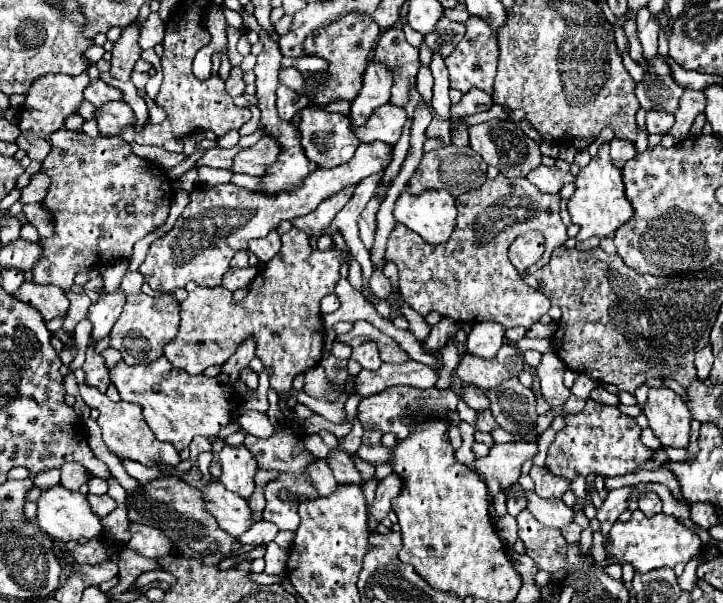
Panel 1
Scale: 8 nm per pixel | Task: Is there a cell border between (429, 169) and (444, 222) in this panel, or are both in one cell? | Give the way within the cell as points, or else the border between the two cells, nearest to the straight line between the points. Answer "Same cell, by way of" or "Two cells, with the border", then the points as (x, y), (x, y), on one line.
Two cells, with the border (403, 191), (408, 191), (410, 194), (413, 195), (420, 195), (422, 192), (425, 192), (426, 190), (447, 190), (455, 199)

